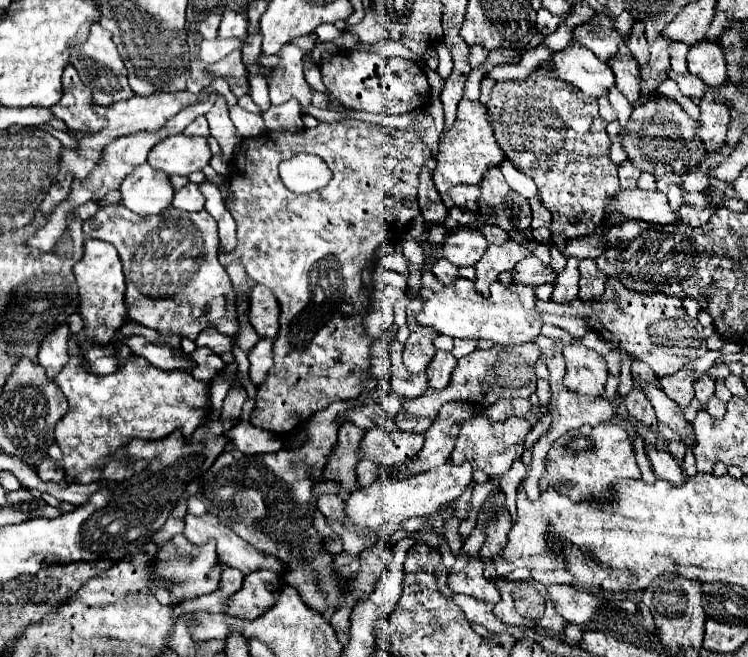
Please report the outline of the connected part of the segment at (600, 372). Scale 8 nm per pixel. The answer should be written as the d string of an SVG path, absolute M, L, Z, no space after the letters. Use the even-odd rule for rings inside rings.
M583 341L567 343L563 349L567 373L563 383L567 389L587 395L591 399L599 397L607 381L607 361L597 351L583 345Z

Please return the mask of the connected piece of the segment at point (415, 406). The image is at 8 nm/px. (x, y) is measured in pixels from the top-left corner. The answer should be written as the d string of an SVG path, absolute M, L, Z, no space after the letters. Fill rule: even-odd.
M535 343L527 345L509 345L509 347L491 347L487 351L473 351L471 355L459 359L457 367L451 373L451 381L443 391L431 391L423 393L417 399L405 399L403 407L417 415L417 417L429 417L435 419L441 405L449 401L469 401L477 403L483 407L493 405L497 399L519 399L519 397L529 397L535 393L535 361L541 357L541 351Z

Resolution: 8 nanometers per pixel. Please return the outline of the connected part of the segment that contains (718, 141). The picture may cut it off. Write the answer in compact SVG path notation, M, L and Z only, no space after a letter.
M707 87L705 95L701 97L703 101L699 103L701 107L701 117L699 123L701 127L697 129L697 135L701 139L701 143L707 149L721 149L725 143L725 135L727 135L727 125L731 123L731 109L727 103L719 103L717 91L721 87Z

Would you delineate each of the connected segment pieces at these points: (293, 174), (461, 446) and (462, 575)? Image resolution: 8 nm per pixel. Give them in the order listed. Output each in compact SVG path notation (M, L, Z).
M299 153L285 159L279 165L279 175L287 189L293 193L309 193L325 187L331 179L331 171L317 155Z
M477 415L477 417L463 423L457 443L455 443L455 449L451 453L451 463L461 465L461 463L469 461L473 469L481 469L489 477L499 477L503 473L507 473L511 469L513 461L523 455L525 435L531 429L533 429L533 423L527 417L509 417L501 423L497 423L497 421L491 421L483 415Z
M467 555L457 557L455 565L449 571L447 585L451 591L471 595L477 601L485 603L499 601L499 591L491 581L483 577L483 561L479 557L467 557Z

